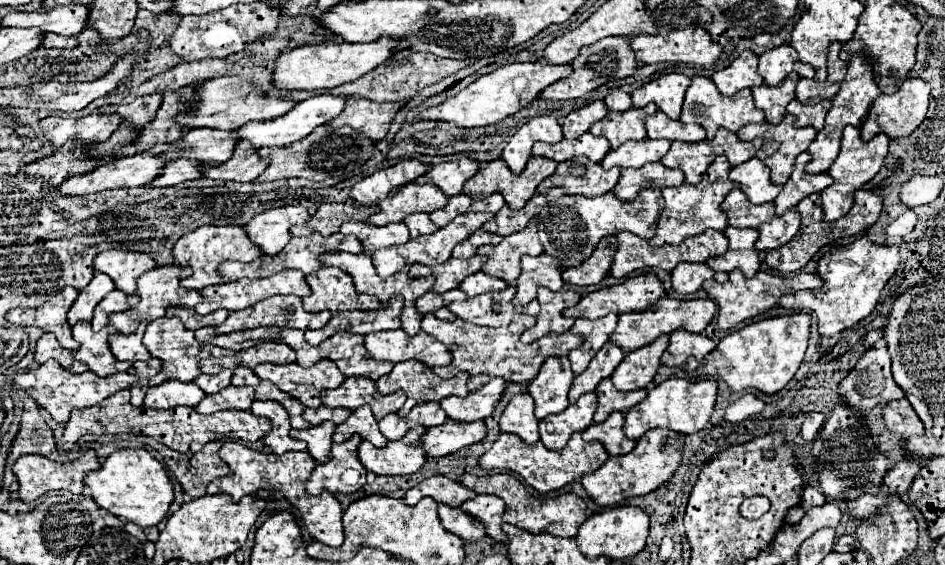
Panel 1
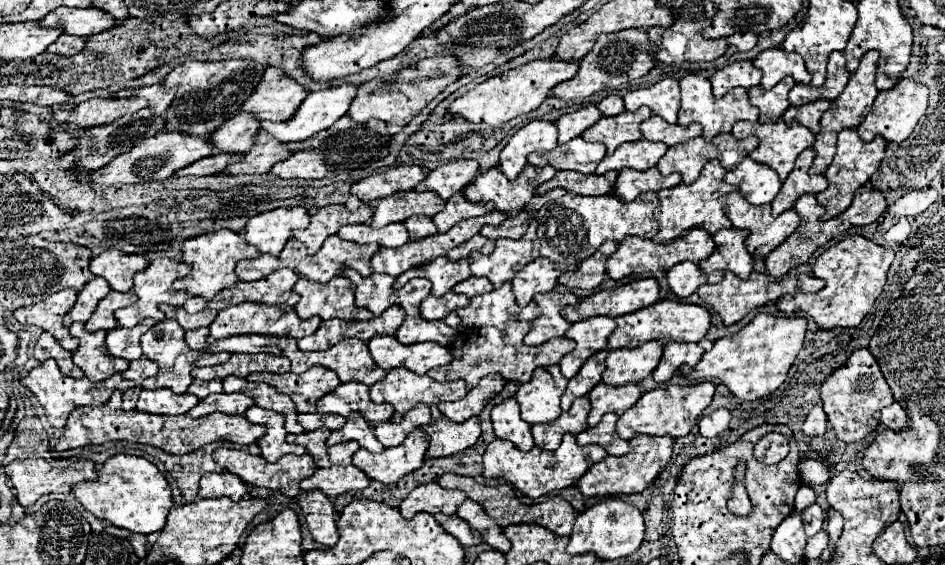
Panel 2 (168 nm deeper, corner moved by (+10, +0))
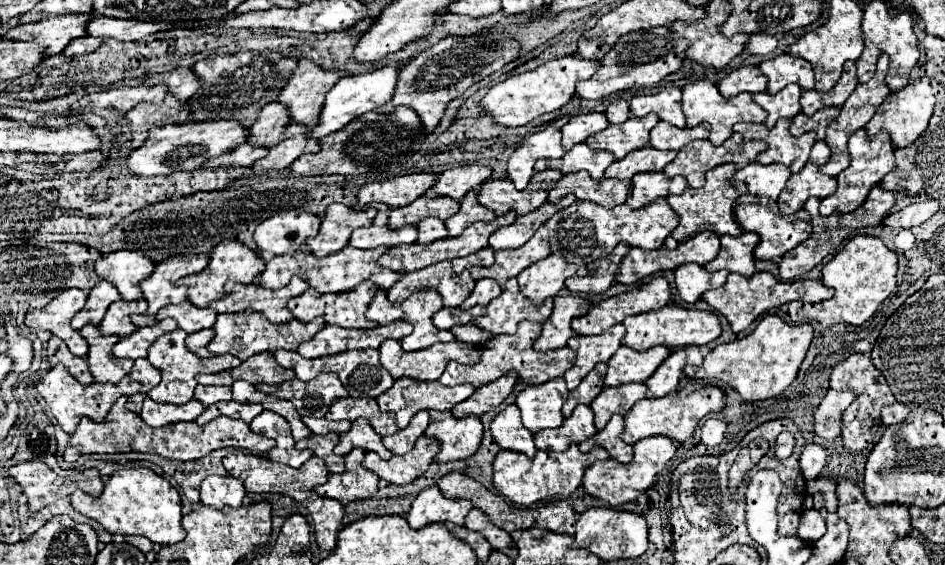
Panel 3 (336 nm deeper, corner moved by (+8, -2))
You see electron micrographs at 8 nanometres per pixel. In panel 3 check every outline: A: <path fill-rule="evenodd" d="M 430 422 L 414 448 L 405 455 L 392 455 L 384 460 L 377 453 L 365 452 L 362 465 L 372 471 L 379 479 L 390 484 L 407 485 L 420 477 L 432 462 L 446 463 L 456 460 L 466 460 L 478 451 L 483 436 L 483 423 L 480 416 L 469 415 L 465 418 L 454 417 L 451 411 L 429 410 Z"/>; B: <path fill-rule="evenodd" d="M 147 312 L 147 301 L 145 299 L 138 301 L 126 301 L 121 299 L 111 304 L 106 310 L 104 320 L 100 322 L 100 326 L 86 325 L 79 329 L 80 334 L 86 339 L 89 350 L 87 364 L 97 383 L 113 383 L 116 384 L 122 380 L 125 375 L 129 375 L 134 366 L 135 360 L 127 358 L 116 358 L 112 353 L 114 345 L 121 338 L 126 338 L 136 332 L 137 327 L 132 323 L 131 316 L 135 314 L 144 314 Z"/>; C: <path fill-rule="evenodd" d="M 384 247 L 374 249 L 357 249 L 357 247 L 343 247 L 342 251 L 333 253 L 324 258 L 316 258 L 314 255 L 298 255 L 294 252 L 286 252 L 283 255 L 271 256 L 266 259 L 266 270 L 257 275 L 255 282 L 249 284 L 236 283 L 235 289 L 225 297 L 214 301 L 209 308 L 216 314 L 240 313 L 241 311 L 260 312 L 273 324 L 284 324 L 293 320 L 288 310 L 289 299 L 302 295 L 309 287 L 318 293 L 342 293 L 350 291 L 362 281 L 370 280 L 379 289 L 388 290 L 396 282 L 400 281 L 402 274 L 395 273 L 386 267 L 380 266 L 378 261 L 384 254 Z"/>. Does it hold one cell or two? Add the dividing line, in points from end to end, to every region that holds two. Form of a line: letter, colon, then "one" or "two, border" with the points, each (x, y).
A: two, border (425, 434), (433, 437), (438, 443), (435, 461)
B: two, border (98, 326), (97, 328), (105, 335), (117, 334), (121, 337)
C: two, border (255, 282), (267, 288), (279, 288), (296, 275), (309, 286)

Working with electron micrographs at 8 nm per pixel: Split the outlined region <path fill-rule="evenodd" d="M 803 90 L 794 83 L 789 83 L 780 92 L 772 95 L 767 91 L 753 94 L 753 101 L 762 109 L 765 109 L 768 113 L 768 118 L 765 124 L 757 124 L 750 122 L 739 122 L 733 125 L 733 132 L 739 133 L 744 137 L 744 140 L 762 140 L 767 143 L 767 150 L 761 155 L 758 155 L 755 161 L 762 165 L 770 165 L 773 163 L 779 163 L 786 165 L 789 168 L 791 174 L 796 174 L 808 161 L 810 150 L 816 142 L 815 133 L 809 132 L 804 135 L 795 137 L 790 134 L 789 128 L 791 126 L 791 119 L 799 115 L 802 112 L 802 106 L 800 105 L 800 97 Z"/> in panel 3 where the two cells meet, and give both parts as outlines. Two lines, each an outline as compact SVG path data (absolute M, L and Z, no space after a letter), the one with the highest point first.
M789 83L780 92L772 95L767 91L753 94L753 101L768 113L765 121L768 128L774 127L781 118L792 119L802 112L800 97L803 90L794 83Z
M787 118L779 119L772 128L768 128L766 124L739 122L733 125L733 132L742 135L744 140L766 141L767 150L758 155L755 160L757 163L779 163L786 165L791 174L796 174L806 165L816 138L814 132L795 137L790 134L790 126L791 120Z

